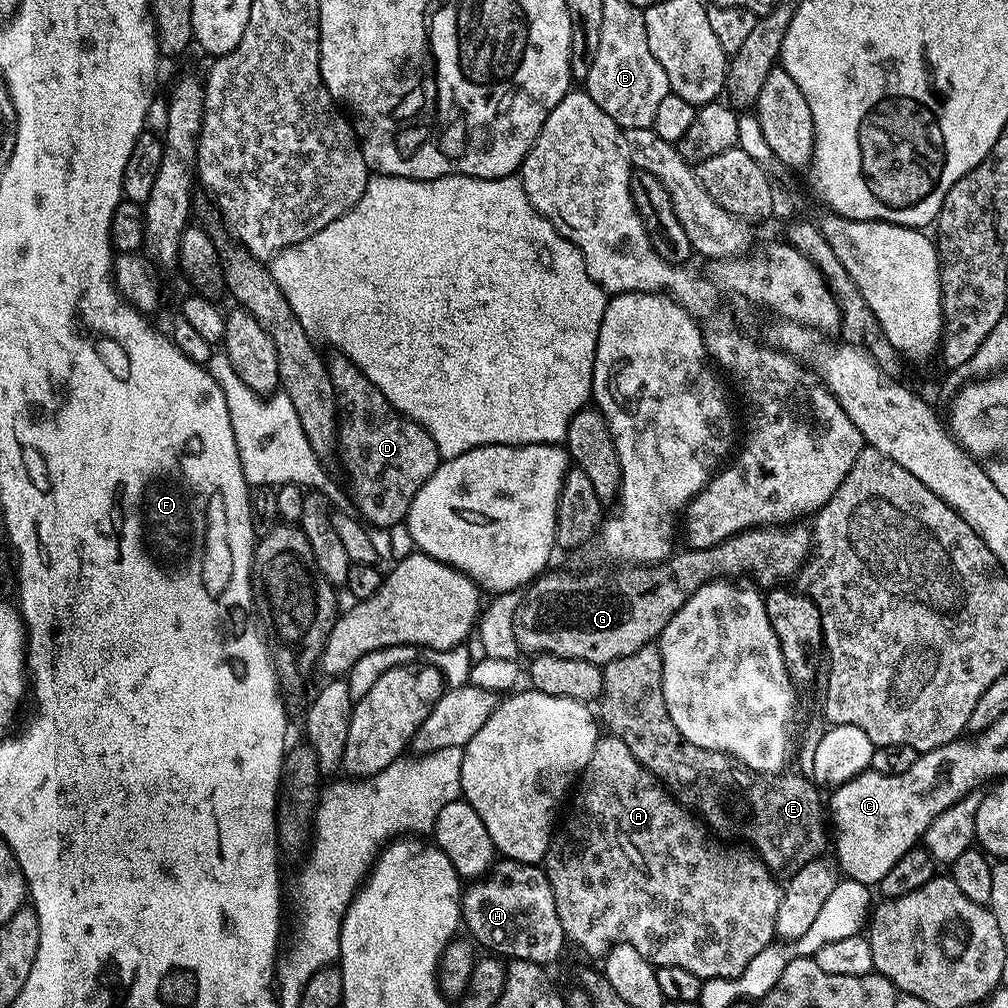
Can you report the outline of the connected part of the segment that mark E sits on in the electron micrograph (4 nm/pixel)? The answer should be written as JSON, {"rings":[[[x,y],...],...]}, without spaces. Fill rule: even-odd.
{"rings":[[[655,643],[634,650],[634,654],[611,660],[609,664],[603,665],[603,669],[602,694],[598,701],[599,723],[603,727],[605,724],[608,727],[605,729],[611,735],[626,742],[626,746],[630,746],[630,754],[634,754],[640,765],[650,770],[665,788],[675,793],[685,805],[693,804],[704,815],[703,823],[709,829],[712,827],[720,836],[729,836],[732,840],[745,840],[746,843],[752,844],[748,845],[751,851],[759,856],[760,861],[774,874],[793,874],[802,870],[807,863],[819,860],[825,855],[824,847],[827,844],[829,847],[830,844],[826,804],[822,796],[820,800],[821,789],[807,775],[795,776],[792,770],[783,774],[755,772],[730,754],[706,750],[682,738],[678,726],[670,722],[666,698],[662,698],[662,654]]]}

